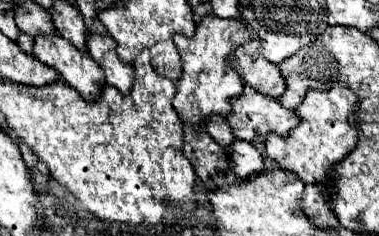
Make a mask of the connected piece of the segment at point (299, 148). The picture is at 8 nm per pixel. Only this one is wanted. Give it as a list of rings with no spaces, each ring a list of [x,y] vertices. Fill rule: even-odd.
[[[335,85],[327,91],[307,91],[303,103],[295,109],[301,123],[289,133],[289,137],[279,137],[275,133],[267,135],[267,155],[277,161],[279,167],[297,173],[303,183],[325,183],[329,169],[349,155],[357,145],[357,129],[347,121],[349,113],[355,111],[355,103],[355,93],[343,85]]]

